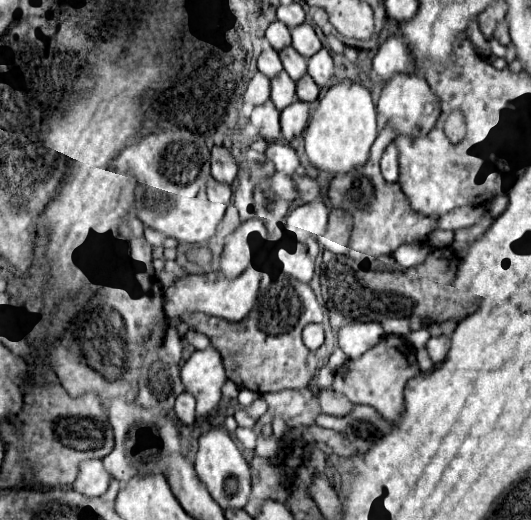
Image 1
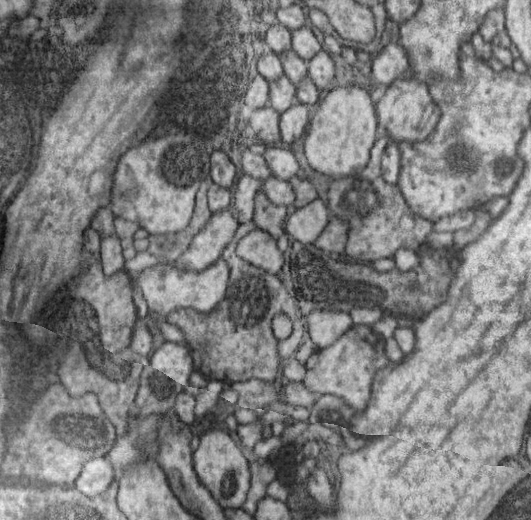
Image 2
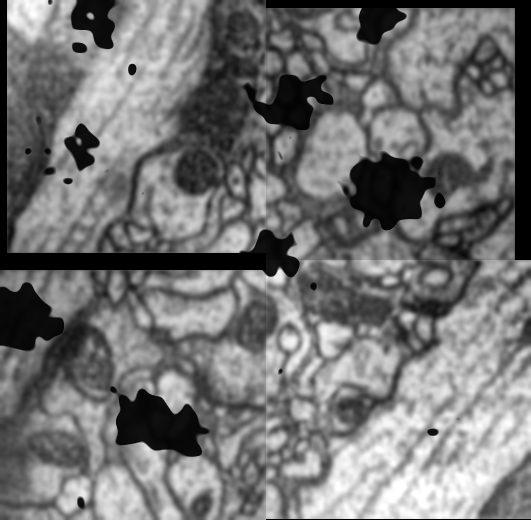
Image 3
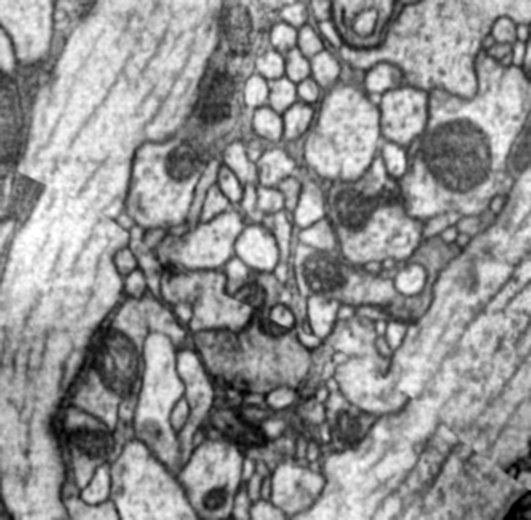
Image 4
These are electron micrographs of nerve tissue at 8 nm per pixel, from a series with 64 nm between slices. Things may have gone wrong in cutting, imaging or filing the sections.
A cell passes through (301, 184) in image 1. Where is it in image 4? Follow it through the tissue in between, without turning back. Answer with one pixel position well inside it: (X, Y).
(292, 188)

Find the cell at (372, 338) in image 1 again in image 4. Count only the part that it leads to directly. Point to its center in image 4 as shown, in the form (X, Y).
(323, 314)

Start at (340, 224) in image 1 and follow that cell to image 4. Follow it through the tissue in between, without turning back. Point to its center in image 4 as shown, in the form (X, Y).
(321, 237)

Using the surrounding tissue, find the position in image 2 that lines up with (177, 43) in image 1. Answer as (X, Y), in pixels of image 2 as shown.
(177, 45)

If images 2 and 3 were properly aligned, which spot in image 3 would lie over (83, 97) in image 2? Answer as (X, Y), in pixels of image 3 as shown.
(97, 104)

